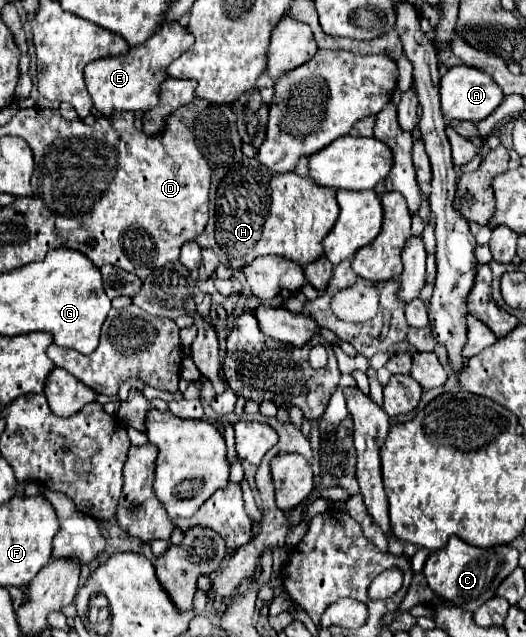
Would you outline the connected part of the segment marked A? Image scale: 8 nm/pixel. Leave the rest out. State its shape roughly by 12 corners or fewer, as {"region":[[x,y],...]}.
{"region":[[458,64],[440,78],[444,118],[480,122],[502,88]]}

